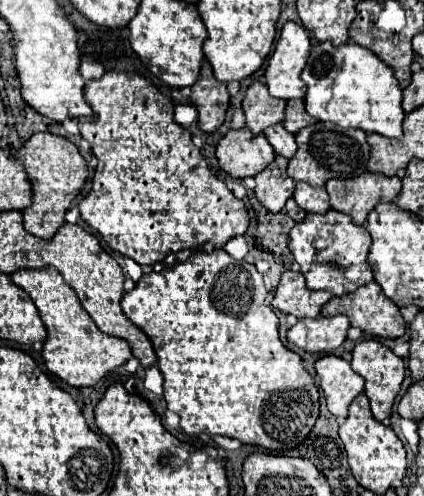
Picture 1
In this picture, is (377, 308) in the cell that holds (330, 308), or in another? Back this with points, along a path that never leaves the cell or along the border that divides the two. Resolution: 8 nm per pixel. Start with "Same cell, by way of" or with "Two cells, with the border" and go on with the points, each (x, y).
Same cell, by way of (371, 304)

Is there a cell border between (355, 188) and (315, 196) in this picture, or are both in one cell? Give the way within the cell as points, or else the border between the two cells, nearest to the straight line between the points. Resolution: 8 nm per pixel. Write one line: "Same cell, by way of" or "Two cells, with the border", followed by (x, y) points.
Two cells, with the border (325, 186), (329, 195), (331, 208)

